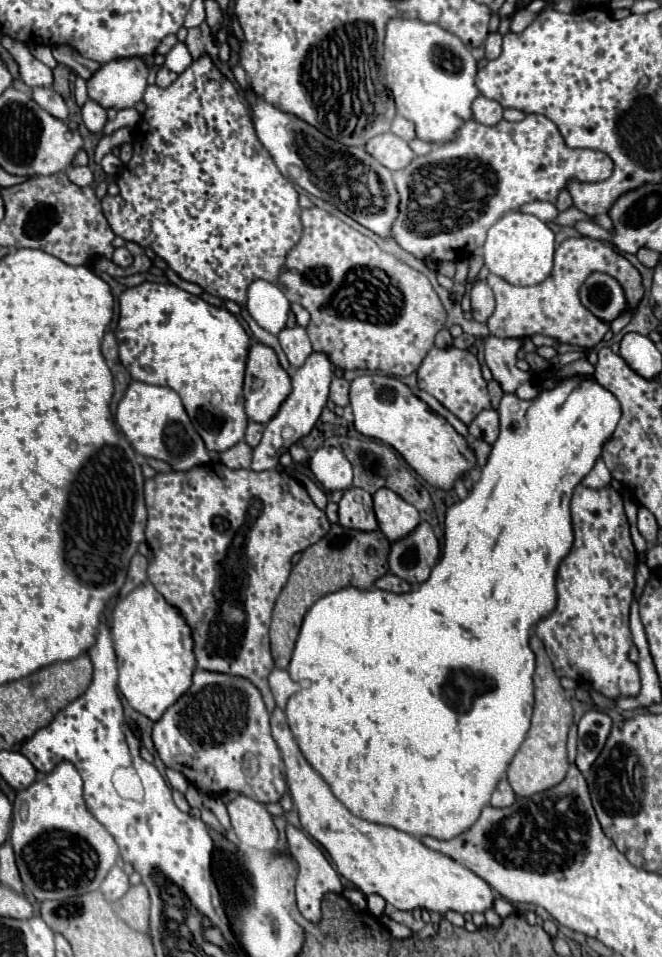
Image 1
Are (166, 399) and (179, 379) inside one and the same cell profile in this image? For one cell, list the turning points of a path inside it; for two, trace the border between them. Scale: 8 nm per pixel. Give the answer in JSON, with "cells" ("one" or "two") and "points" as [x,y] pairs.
{"cells":"two","points":[[132,380],[142,381],[149,385],[170,387],[181,398],[185,411],[189,419],[191,419],[193,427],[195,427]]}

